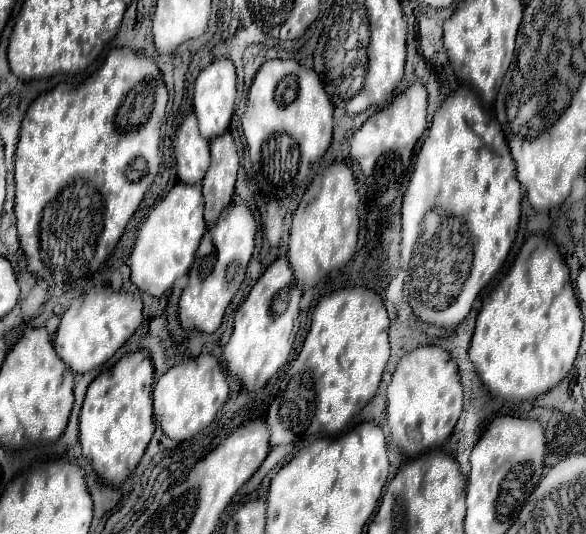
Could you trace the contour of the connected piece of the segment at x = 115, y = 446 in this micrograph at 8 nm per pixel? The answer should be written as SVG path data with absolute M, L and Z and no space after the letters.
M133 352L123 356L111 372L101 372L89 386L85 394L85 402L81 408L81 448L83 456L89 458L93 470L103 478L109 486L119 486L127 480L127 476L137 468L139 460L143 458L149 440L155 432L153 422L153 362L147 352Z

